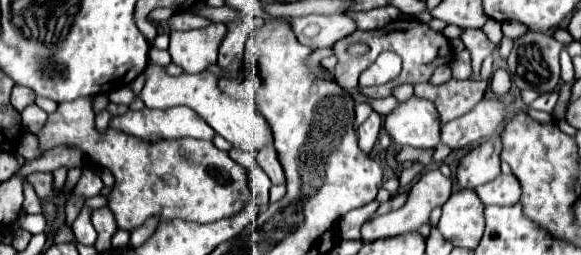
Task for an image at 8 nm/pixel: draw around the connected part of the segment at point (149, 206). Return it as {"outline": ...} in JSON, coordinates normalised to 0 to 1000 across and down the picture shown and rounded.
{"outline":[[[134,384],[124,400],[100,408],[96,439],[83,447],[79,486],[69,518],[62,518],[69,596],[79,604],[96,573],[134,580],[155,627],[169,635],[172,651],[186,659],[196,690],[196,737],[186,761],[186,816],[193,824],[203,894],[231,902],[241,894],[255,855],[272,847],[275,871],[317,863],[317,871],[372,871],[382,855],[396,855],[410,839],[427,792],[434,792],[434,753],[427,729],[427,675],[420,651],[406,643],[392,596],[375,588],[358,549],[334,549],[334,541],[310,541],[310,549],[275,549],[275,557],[244,557],[231,533],[220,533],[207,510],[186,502],[182,518],[169,518],[162,494],[162,384]]]}

